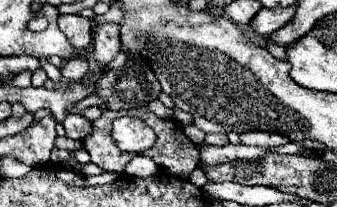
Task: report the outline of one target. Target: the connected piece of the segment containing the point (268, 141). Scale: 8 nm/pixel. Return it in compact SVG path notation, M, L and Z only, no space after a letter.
M249 131L249 133L241 133L241 143L245 145L257 145L257 147L281 147L285 143L289 143L289 139L285 135L277 135L277 133L263 133L263 131Z

